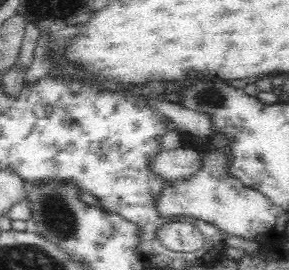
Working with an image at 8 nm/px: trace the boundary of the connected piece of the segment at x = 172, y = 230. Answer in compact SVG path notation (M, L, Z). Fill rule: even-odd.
M170 221L160 227L158 240L168 249L177 253L195 254L203 246L203 235L194 224Z

